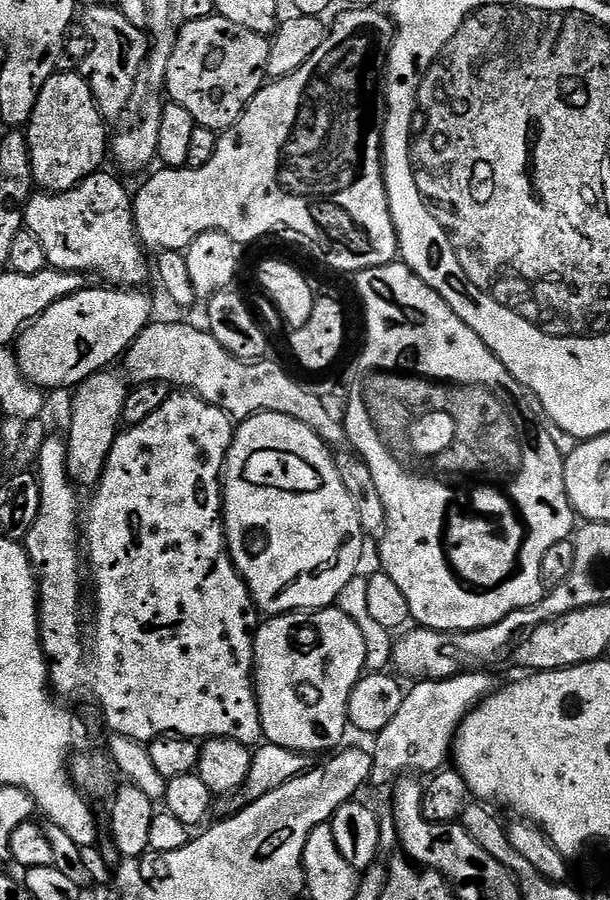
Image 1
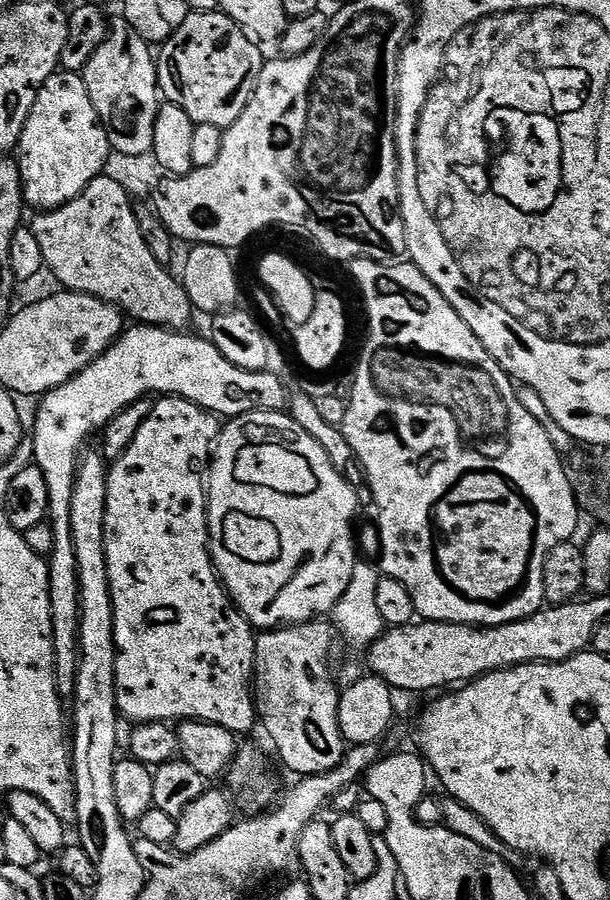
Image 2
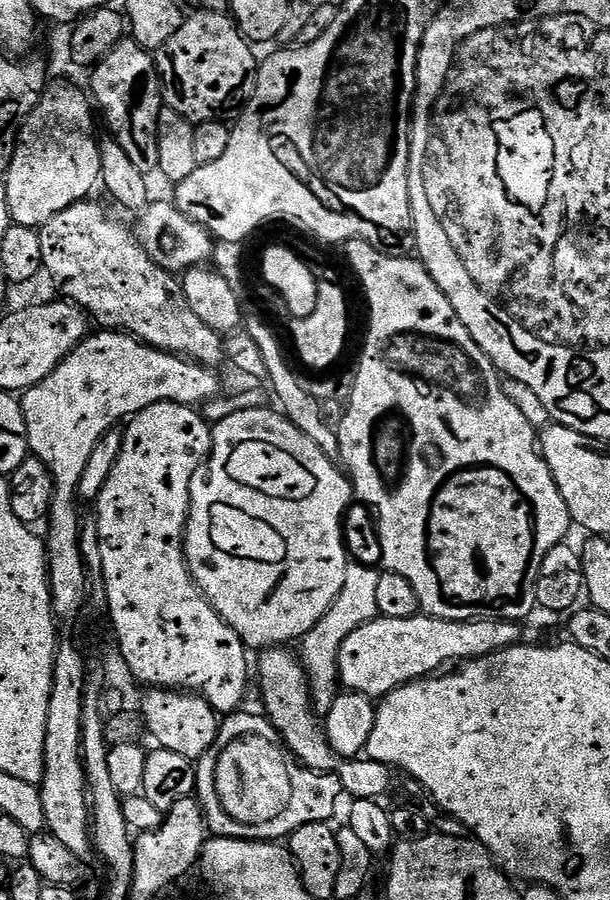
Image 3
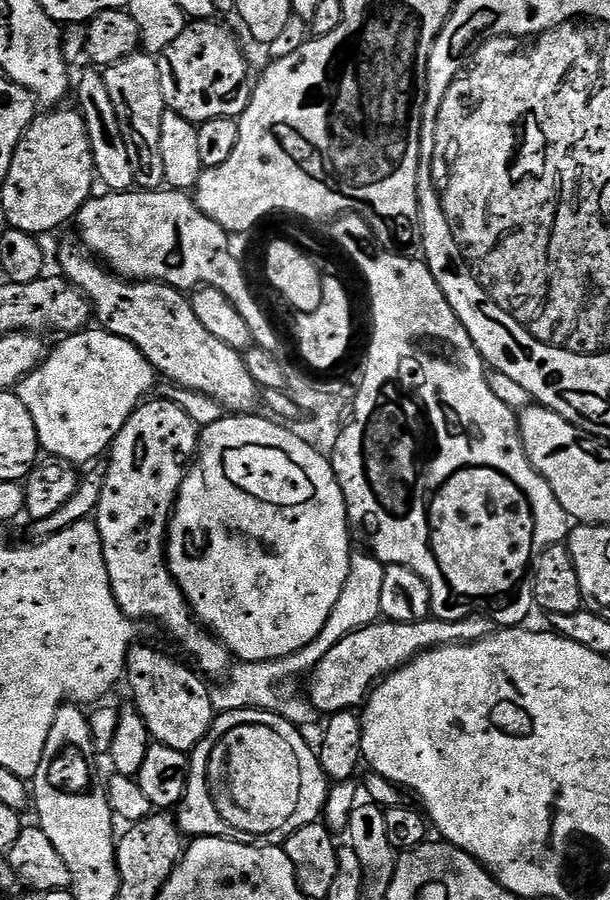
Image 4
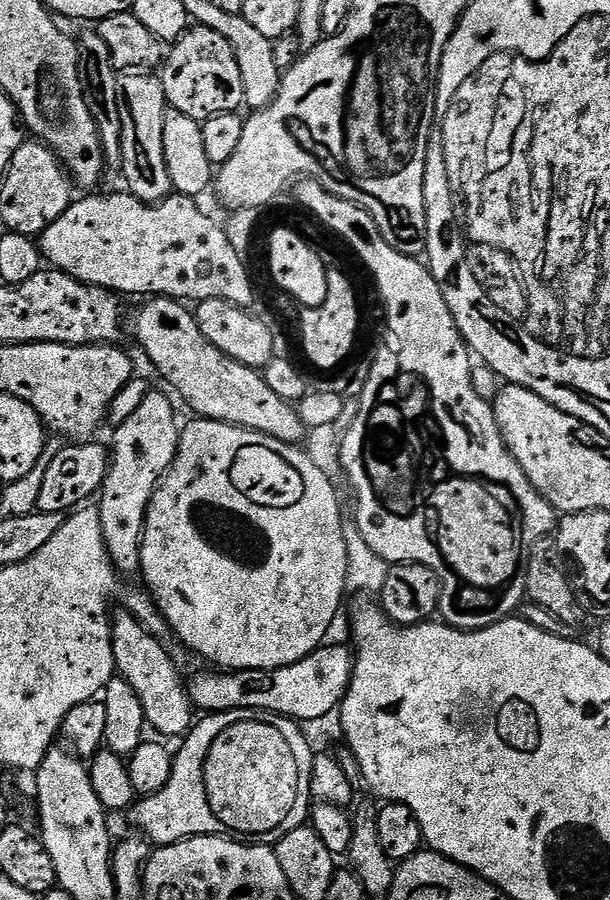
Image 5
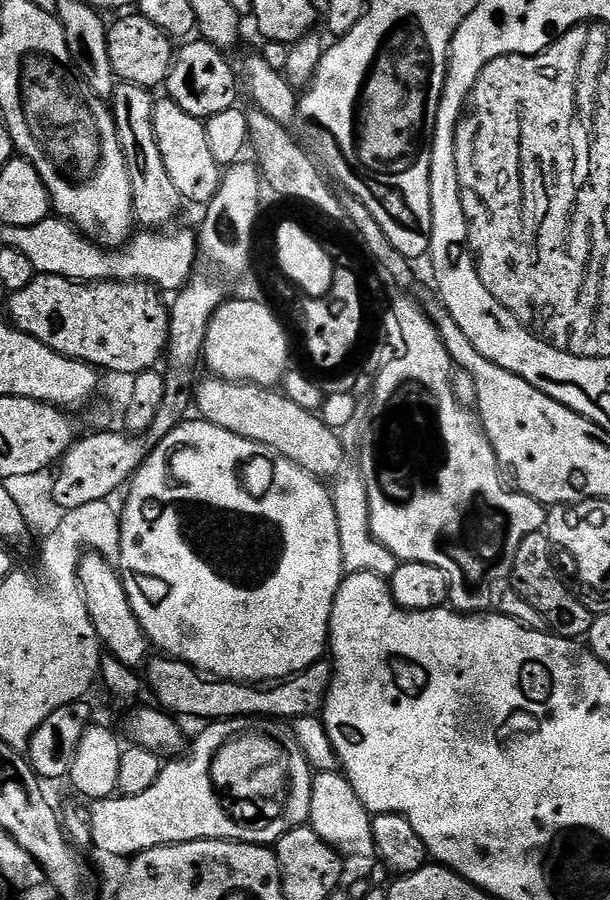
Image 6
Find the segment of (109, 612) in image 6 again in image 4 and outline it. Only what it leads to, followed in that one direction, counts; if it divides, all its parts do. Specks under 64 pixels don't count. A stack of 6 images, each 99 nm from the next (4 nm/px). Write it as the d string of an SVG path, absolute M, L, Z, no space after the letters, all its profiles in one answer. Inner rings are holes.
M133 643L128 652L126 685L132 691L131 703L140 711L149 737L155 743L170 746L170 750L191 753L198 742L206 738L214 719L212 688L205 677L187 663L179 664L174 657L140 643Z

